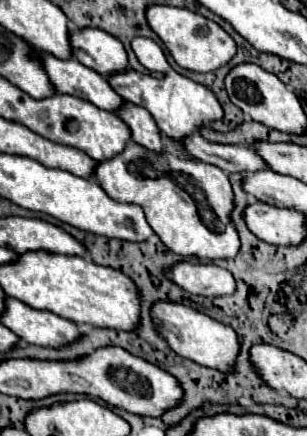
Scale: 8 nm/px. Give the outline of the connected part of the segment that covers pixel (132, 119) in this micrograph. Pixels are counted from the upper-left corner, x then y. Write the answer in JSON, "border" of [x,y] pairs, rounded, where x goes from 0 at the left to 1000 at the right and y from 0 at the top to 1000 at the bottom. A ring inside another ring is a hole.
{"border":[[[410,234],[410,248],[384,248],[384,257],[371,257],[371,261],[423,294],[436,326],[450,326],[456,335],[469,335],[482,344],[528,349],[521,298],[476,248]]]}

